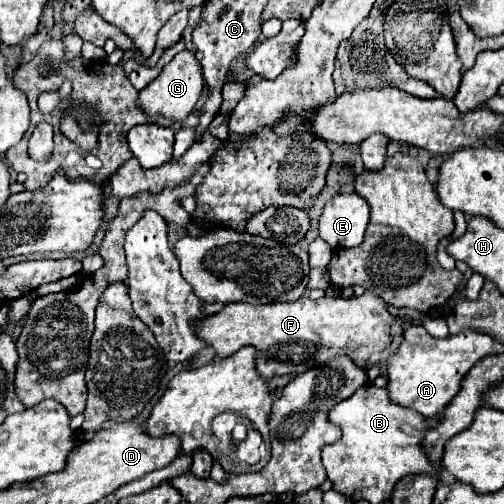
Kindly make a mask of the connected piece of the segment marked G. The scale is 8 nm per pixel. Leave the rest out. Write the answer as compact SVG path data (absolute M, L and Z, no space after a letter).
M181 51L173 57L173 61L169 65L165 65L161 69L161 73L143 91L139 91L139 105L143 105L143 111L151 119L157 119L159 115L163 115L169 121L179 123L195 109L195 103L199 101L203 85L205 85L203 67L201 67L201 61L197 57L197 53Z

